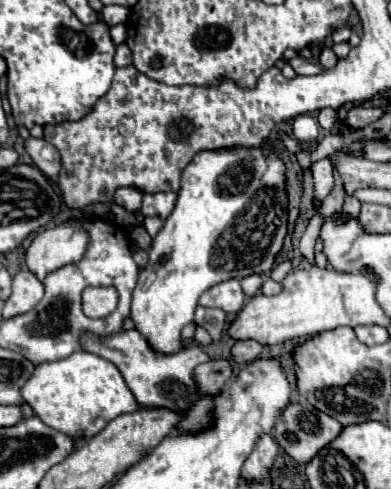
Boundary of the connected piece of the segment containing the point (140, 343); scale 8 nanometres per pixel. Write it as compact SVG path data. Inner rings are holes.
M121 331L115 335L91 335L83 333L81 335L81 347L89 353L95 353L111 363L121 371L125 383L129 385L131 393L135 395L137 403L141 407L167 407L179 413L187 413L185 419L181 421L181 427L185 431L201 431L211 425L211 409L213 409L213 397L201 397L197 393L197 385L193 381L193 369L209 361L209 355L197 347L197 345L187 345L185 349L173 353L173 355L161 355L155 353L147 341L139 335L139 331Z

